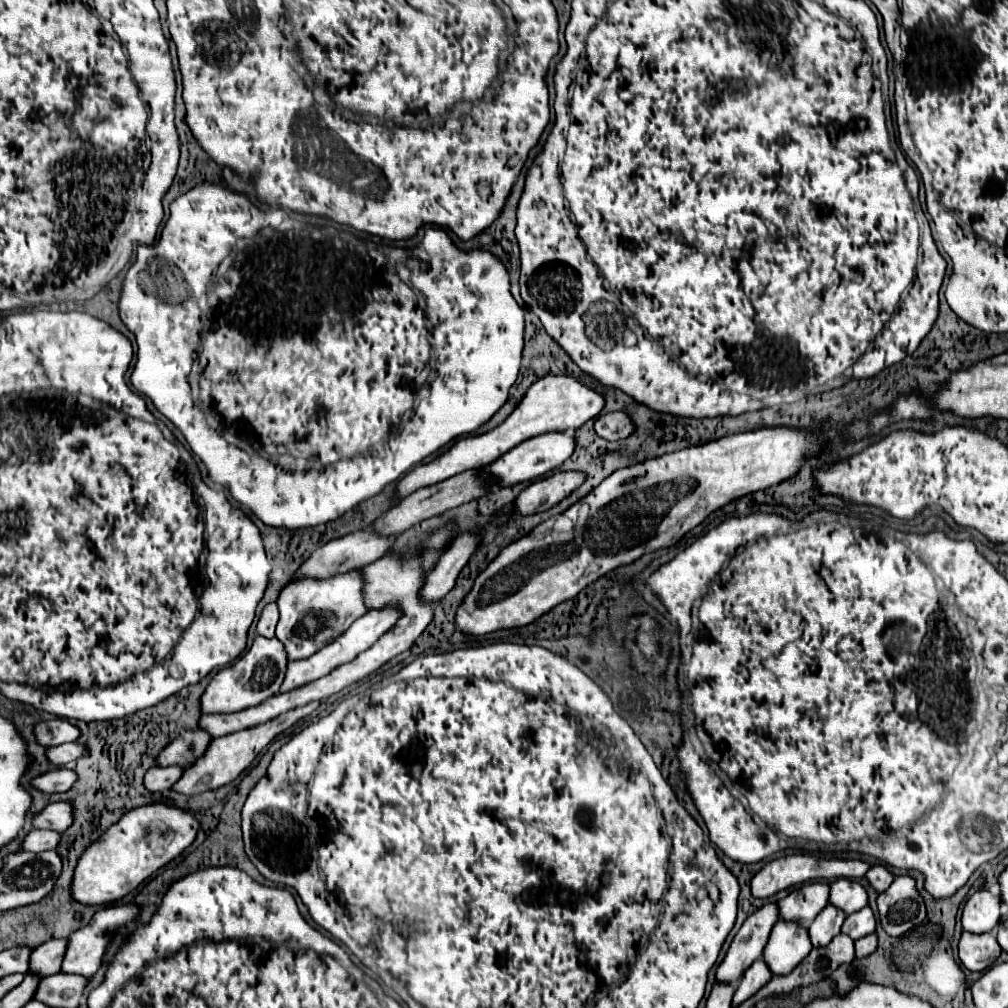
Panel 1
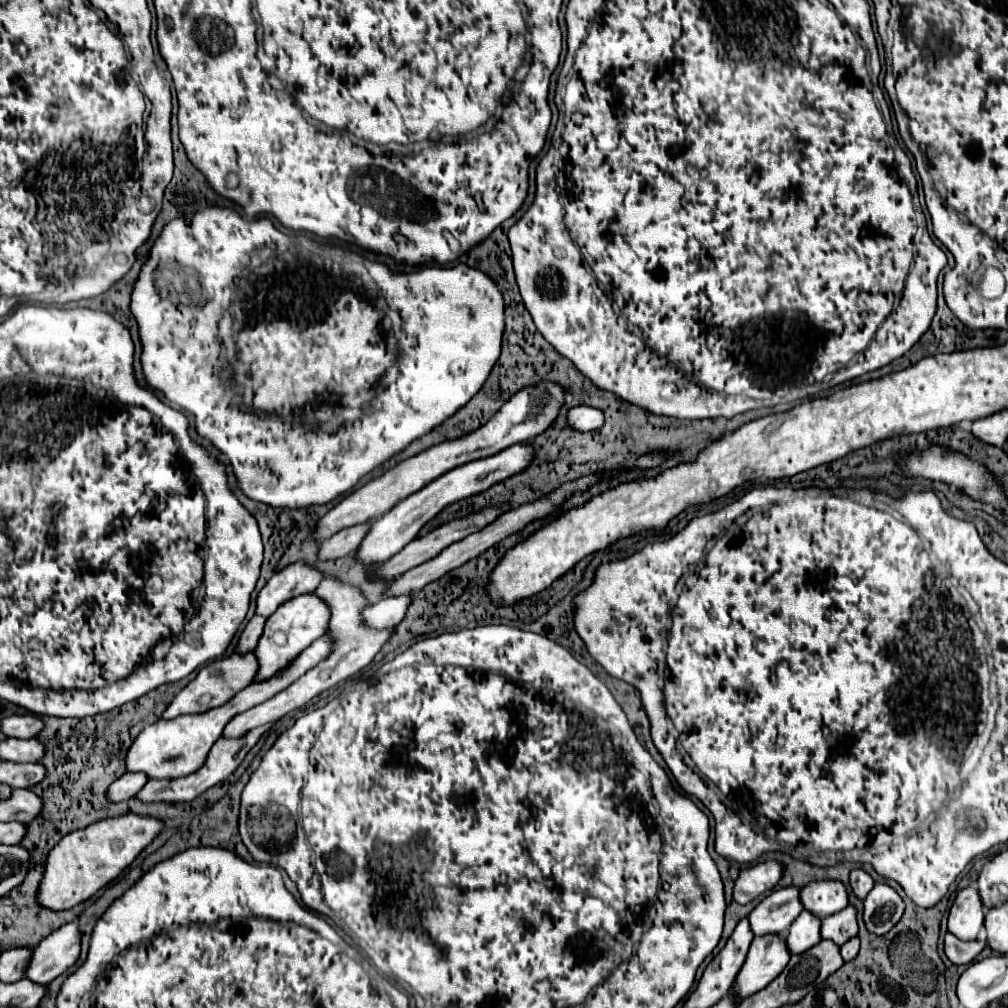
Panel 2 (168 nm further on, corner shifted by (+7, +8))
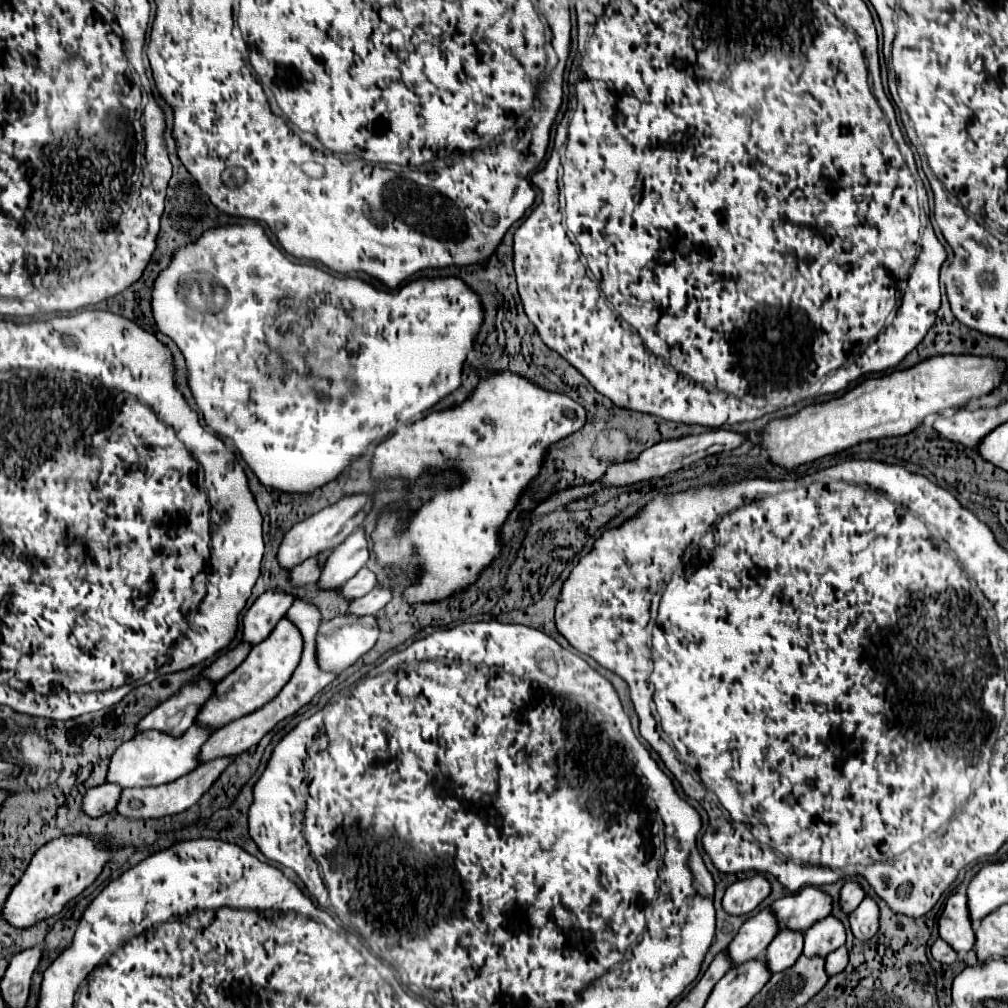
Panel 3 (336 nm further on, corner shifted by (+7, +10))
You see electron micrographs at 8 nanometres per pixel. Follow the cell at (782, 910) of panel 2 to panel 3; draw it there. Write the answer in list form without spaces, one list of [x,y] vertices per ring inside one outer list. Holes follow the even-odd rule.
[[[763,909],[743,923],[741,931],[725,949],[731,967],[739,967],[745,961],[761,959],[761,955],[765,955],[765,947],[777,935],[777,919],[771,915],[771,909]]]

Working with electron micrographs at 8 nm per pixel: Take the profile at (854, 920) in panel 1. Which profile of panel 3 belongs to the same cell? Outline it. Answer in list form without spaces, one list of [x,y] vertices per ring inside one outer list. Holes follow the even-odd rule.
[[[825,917],[805,931],[805,957],[827,957],[831,951],[845,945],[845,927],[835,917]]]

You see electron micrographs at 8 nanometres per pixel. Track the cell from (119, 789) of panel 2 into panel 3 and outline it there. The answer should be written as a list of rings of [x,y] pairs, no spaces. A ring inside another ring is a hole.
[[[103,783],[95,789],[89,789],[83,795],[81,809],[89,817],[101,817],[117,807],[117,795],[121,795],[121,787],[113,787],[109,783]]]

